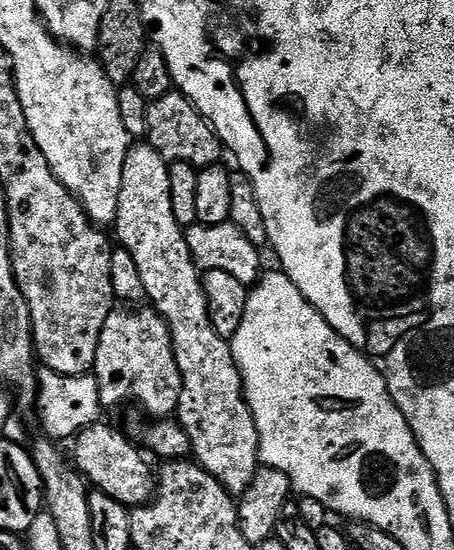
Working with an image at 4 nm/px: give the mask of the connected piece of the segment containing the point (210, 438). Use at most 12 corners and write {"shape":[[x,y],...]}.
{"shape":[[129,147],[114,225],[172,335],[175,415],[228,492],[261,467],[232,345],[210,322],[168,166]]}

